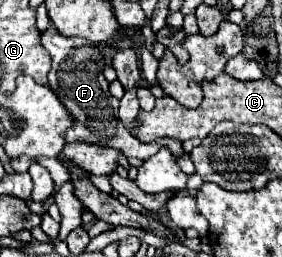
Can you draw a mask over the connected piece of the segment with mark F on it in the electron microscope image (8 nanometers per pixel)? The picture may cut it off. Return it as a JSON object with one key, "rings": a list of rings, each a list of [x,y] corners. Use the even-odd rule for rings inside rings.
{"rings":[[[49,26],[43,34],[41,34],[41,44],[43,48],[55,52],[57,54],[65,54],[65,62],[61,62],[59,66],[55,66],[55,72],[51,72],[51,82],[49,86],[53,88],[53,92],[57,94],[57,98],[67,106],[67,110],[73,114],[75,122],[71,126],[71,130],[67,130],[67,142],[93,142],[93,144],[101,144],[101,146],[109,146],[119,150],[123,156],[133,156],[139,160],[147,160],[153,154],[157,154],[161,148],[169,148],[169,152],[179,160],[185,152],[179,140],[173,138],[159,138],[155,142],[139,142],[125,126],[123,122],[119,122],[117,116],[117,108],[119,108],[119,100],[113,98],[109,94],[109,84],[103,76],[103,68],[105,68],[105,54],[101,50],[99,44],[87,42],[83,38],[67,38],[63,34],[59,34],[53,26]],[[63,72],[65,72],[65,82],[63,82]]]}

